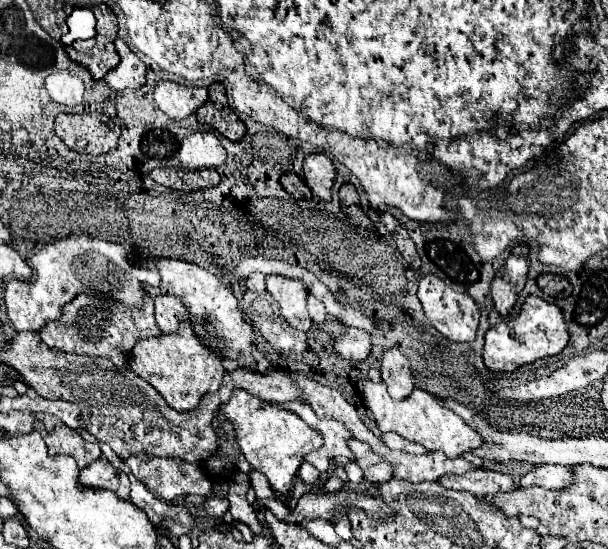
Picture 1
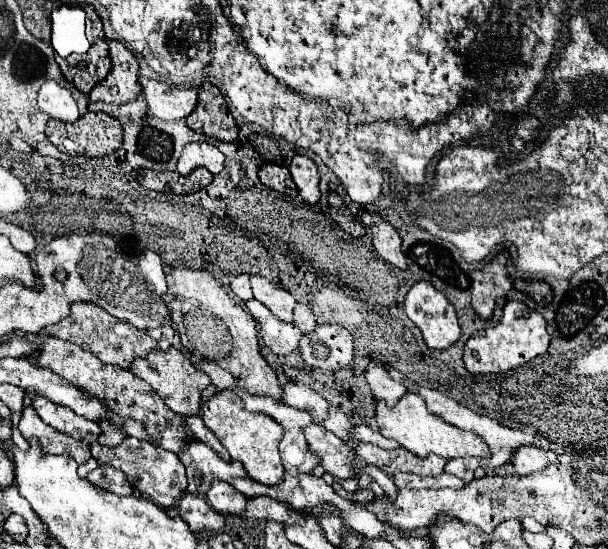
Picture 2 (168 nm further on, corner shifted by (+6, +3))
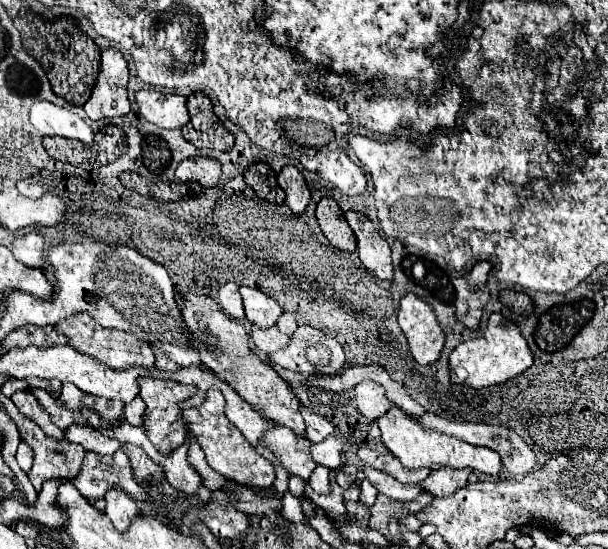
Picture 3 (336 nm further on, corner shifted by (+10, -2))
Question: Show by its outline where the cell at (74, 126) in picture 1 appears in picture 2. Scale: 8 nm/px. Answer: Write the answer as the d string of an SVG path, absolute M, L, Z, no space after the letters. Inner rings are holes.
M86 113L74 123L50 119L46 135L60 151L86 153L88 157L114 153L122 143L120 121L106 113Z

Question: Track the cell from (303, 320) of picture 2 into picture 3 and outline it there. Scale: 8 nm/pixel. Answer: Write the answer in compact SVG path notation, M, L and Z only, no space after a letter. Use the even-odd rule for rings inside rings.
M282 314L280 318L278 318L278 322L276 322L276 328L280 330L280 332L284 332L284 334L294 334L294 330L298 328L298 324L296 324L296 318L294 318L294 314Z

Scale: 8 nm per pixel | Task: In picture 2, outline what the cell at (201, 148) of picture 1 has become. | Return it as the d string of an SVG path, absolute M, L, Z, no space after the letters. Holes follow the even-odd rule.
M208 141L188 143L178 159L178 173L190 175L196 167L206 167L210 173L220 173L224 165L224 155Z

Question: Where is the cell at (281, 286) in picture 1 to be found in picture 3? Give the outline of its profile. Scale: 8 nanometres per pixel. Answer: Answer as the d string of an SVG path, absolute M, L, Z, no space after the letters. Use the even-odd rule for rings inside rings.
M240 286L240 296L244 304L246 320L258 328L270 328L276 324L278 316L282 314L282 308L264 292L250 286Z

